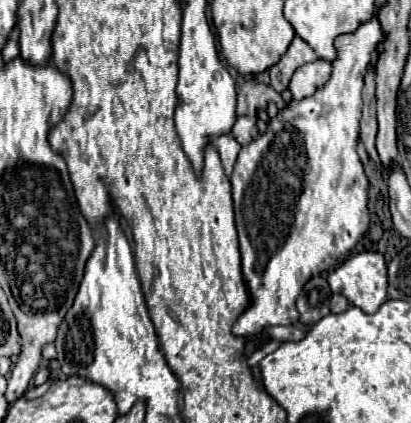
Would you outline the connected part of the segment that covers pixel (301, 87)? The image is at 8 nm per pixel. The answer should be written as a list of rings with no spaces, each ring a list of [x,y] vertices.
[[[315,60],[315,62],[303,64],[293,74],[289,90],[291,90],[293,98],[297,98],[297,100],[307,98],[307,96],[315,94],[317,84],[325,86],[329,76],[331,76],[331,62],[327,62],[327,60]]]

